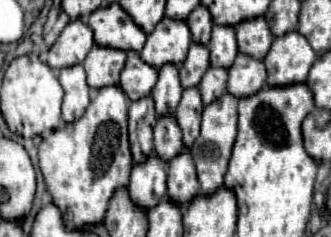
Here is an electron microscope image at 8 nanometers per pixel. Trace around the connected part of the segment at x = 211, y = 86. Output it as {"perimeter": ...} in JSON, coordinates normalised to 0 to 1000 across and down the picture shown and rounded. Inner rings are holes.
{"perimeter":[[[634,278],[622,312],[604,338],[604,397],[616,439],[634,439],[640,422],[665,414],[683,388],[683,338],[689,338],[689,295],[671,278]]]}

